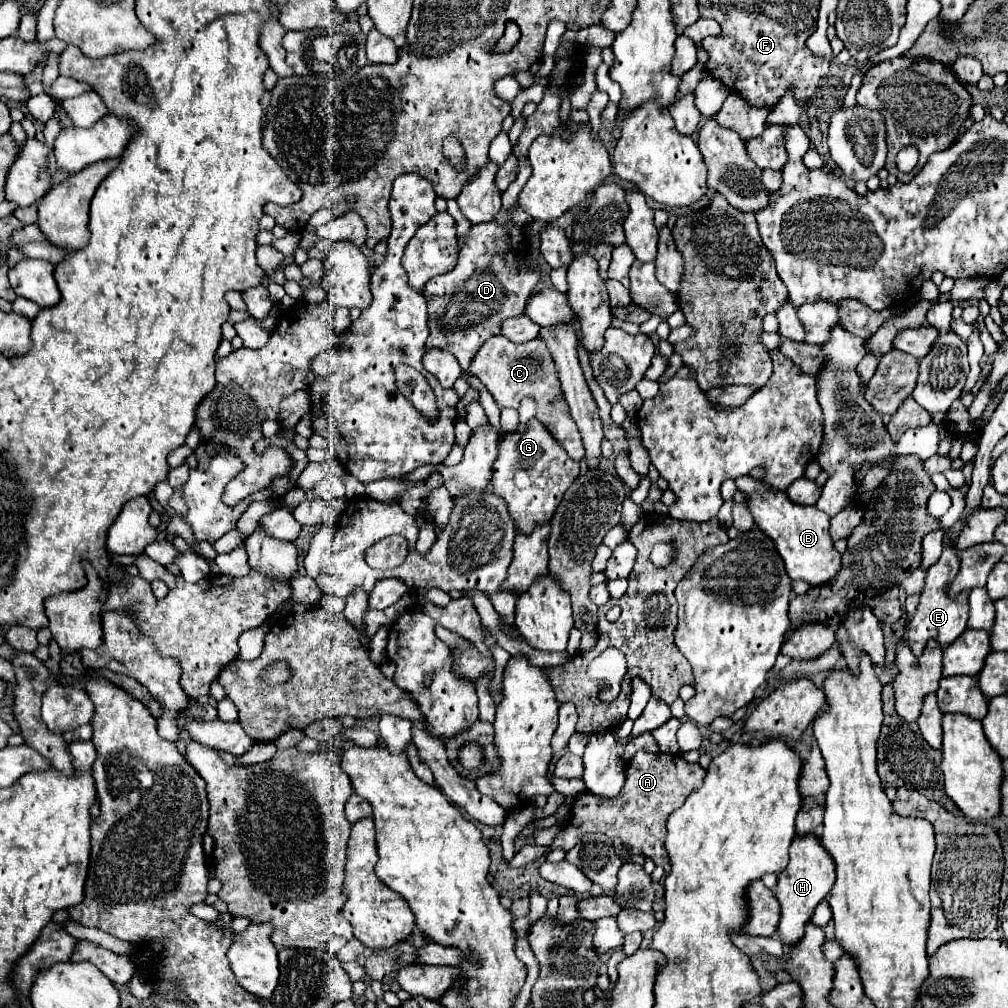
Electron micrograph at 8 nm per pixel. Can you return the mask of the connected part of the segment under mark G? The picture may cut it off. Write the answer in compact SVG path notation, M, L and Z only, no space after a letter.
M531 418L519 424L513 432L505 432L499 442L499 454L493 464L491 486L495 494L505 498L515 526L525 534L531 532L535 524L547 522L561 502L563 492L579 476L579 464L569 458L569 454L553 440L549 430Z

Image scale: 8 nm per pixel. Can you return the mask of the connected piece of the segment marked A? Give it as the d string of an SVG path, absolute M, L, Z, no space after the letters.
M639 750L627 762L627 780L619 796L597 798L595 794L589 794L589 790L575 796L575 802L569 810L569 822L557 832L549 850L559 848L567 852L579 842L583 834L601 832L611 838L621 838L623 844L631 846L633 854L641 852L649 856L655 862L655 866L663 866L665 870L669 870L669 858L665 852L667 818L685 802L687 792L699 788L703 778L705 770L695 762L687 762L679 754L649 754L645 750Z

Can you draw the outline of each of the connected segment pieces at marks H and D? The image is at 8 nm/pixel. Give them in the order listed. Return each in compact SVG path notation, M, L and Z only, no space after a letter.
M797 834L789 848L789 866L777 876L775 896L781 906L781 920L777 932L783 944L795 944L803 936L803 926L811 918L815 906L831 892L835 884L835 864L833 858L823 848L815 834Z
M495 220L471 226L471 230L463 238L459 238L461 252L453 272L435 276L431 280L431 288L427 288L425 284L425 290L423 290L423 296L429 306L429 330L431 330L427 338L427 350L431 348L449 350L451 354L455 354L461 368L467 370L471 364L471 358L483 346L483 342L487 342L489 338L501 332L501 322L505 318L521 316L525 312L525 302L533 292L539 280L539 274L537 274L537 268L531 268L525 264L527 248L523 248L523 240L525 240L523 230L517 228L511 220L505 226L497 224Z

